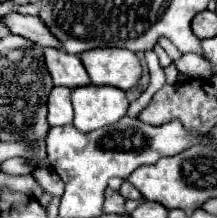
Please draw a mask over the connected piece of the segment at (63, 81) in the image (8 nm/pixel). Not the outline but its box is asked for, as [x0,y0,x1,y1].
[44,48,90,88]

